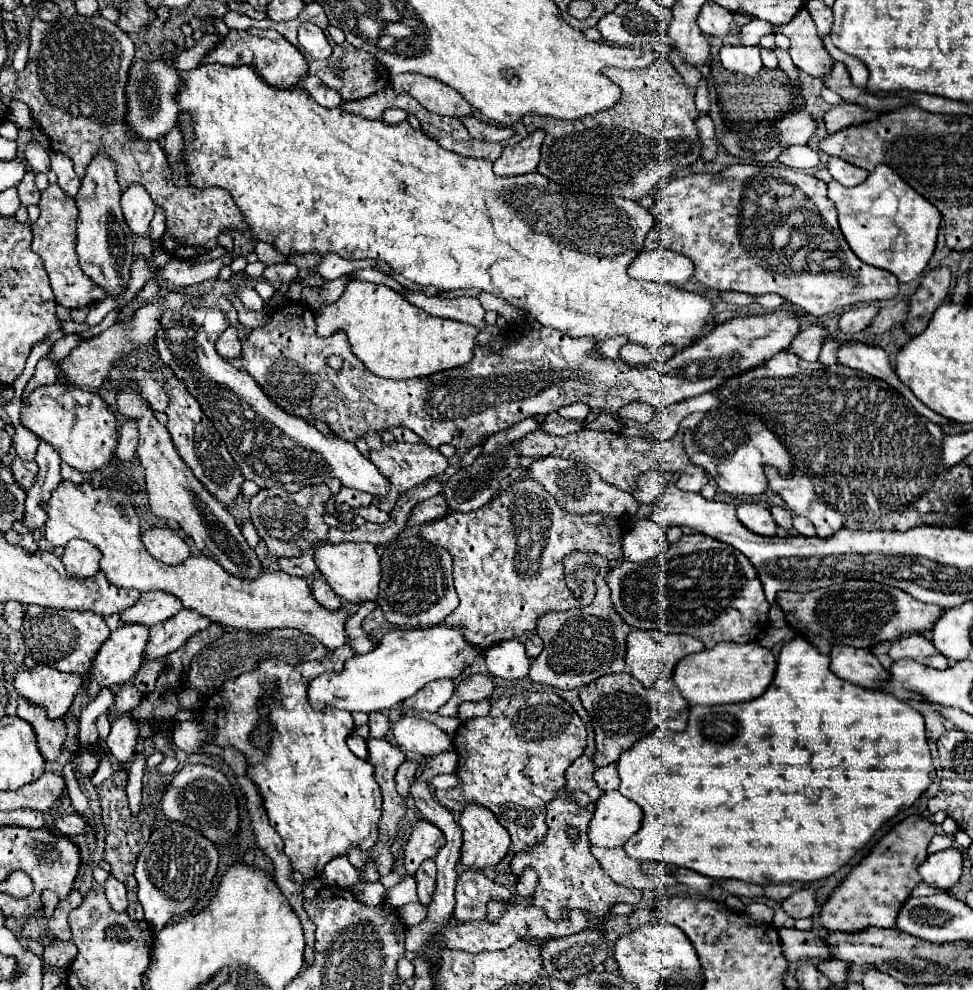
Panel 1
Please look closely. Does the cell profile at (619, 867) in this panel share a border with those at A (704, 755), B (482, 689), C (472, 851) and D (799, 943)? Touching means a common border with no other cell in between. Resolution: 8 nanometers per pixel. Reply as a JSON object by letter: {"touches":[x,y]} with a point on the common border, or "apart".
{"A":{"touches":[630,857]},"B":"apart","C":"apart","D":"apart"}

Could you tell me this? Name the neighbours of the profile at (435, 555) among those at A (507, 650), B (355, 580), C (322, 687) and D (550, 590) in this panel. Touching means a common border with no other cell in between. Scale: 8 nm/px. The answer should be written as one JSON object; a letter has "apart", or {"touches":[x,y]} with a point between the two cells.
{"A":"apart","B":{"touches":[381,572]},"C":{"touches":[419,627]},"D":{"touches":[451,565]}}

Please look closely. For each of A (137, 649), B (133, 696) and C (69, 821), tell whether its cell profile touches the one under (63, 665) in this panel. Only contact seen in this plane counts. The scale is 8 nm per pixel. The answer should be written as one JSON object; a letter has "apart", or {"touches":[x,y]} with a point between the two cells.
{"A":{"touches":[97,652]},"B":"apart","C":"apart"}

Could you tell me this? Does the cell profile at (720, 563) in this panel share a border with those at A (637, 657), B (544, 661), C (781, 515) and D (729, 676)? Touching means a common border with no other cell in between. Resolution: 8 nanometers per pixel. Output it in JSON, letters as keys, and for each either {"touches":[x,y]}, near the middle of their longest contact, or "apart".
{"A":{"touches":[673,633]},"B":{"touches":[612,601]},"C":"apart","D":{"touches":[731,641]}}

